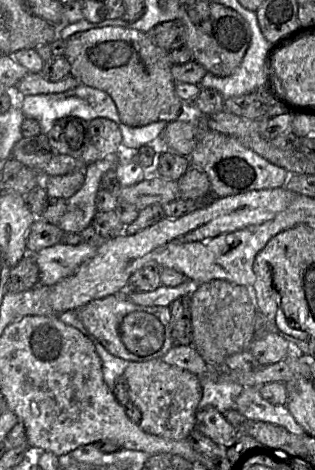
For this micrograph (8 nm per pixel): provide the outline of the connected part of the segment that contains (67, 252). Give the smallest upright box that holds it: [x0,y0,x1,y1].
[32,241,97,286]

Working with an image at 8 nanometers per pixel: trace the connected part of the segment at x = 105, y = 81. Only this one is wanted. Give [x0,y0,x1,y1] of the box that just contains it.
[64,26,187,127]

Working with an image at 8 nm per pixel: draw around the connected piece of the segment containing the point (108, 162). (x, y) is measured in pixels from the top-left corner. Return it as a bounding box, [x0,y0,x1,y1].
[58,151,125,233]

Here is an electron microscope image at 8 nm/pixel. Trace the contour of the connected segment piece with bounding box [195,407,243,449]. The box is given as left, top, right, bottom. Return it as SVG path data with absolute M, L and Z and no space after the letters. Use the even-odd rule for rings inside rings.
M205 407L196 412L195 429L209 437L223 449L236 443L241 431L234 428L214 407Z

